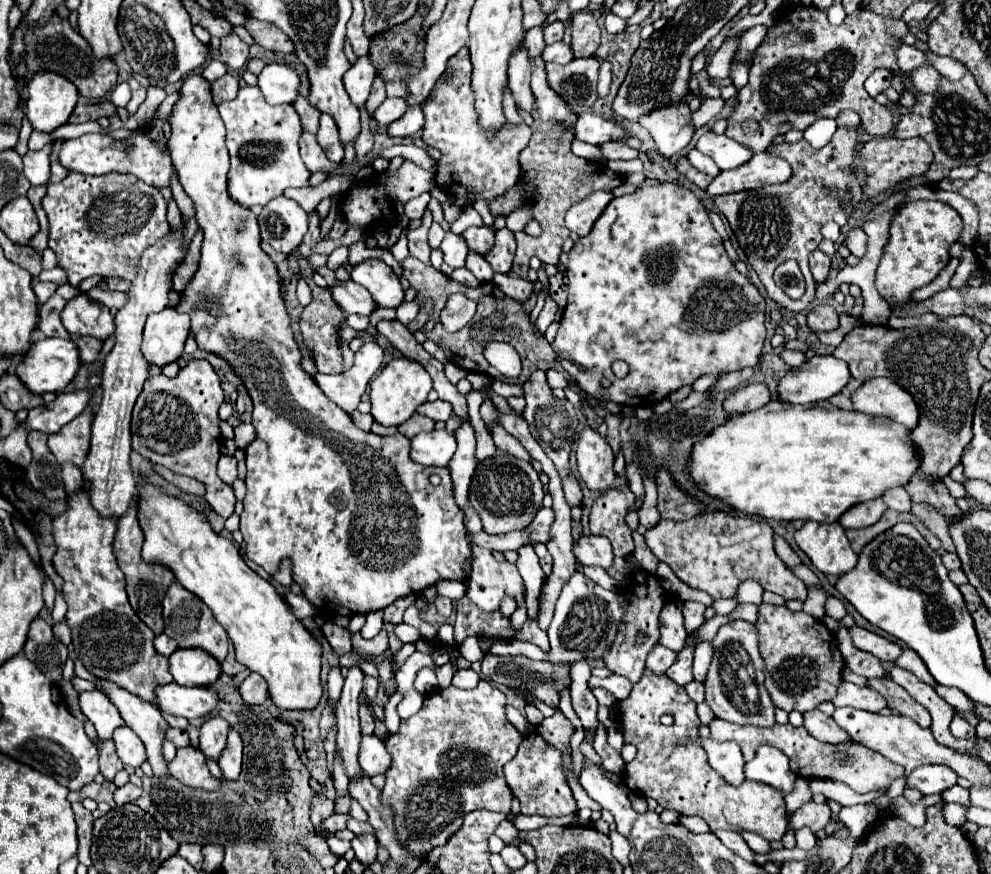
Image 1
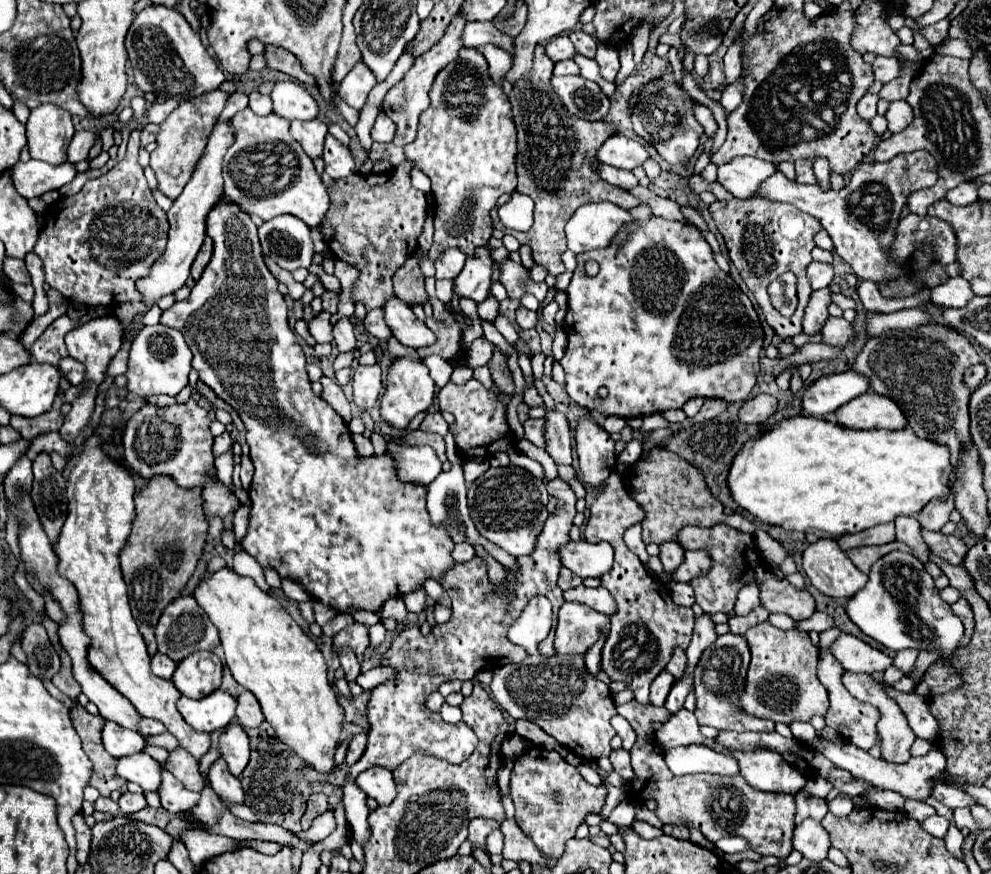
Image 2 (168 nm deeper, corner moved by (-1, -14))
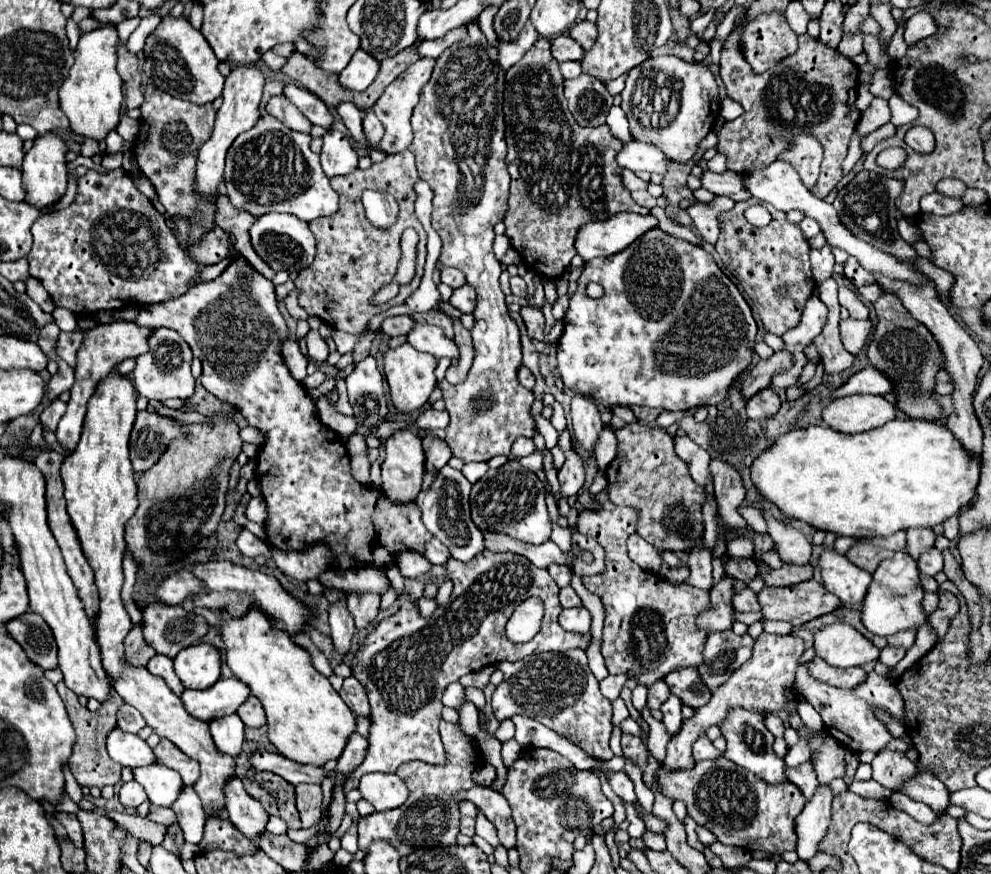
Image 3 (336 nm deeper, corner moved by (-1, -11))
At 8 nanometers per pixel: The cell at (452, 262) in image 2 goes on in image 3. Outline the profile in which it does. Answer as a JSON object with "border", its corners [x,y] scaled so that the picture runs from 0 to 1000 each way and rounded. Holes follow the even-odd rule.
{"border":[[[448,307],[444,314],[446,314],[446,323],[458,332],[470,325],[470,316],[466,316],[466,311],[462,307]]]}

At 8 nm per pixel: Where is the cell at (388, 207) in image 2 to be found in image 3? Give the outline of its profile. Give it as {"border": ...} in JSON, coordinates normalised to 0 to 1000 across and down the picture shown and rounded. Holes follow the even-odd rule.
{"border":[[[408,172],[404,176],[387,181],[383,188],[375,188],[371,195],[357,195],[349,201],[339,201],[333,206],[337,217],[343,222],[343,240],[331,249],[319,249],[313,254],[313,263],[321,279],[319,297],[313,307],[301,314],[297,320],[301,332],[301,348],[311,357],[311,362],[319,362],[325,368],[333,371],[337,378],[345,378],[351,382],[365,382],[373,364],[392,355],[400,348],[406,348],[422,327],[428,314],[428,297],[430,297],[430,265],[424,252],[418,247],[418,211],[422,208],[422,197],[418,190],[418,176]],[[369,215],[379,215],[381,220],[392,220],[400,227],[404,236],[402,254],[392,263],[377,261],[369,247],[363,231],[363,220]],[[410,261],[418,261],[424,270],[422,277],[422,295],[420,295],[420,316],[412,327],[404,330],[404,336],[385,350],[375,350],[373,341],[385,327],[394,325],[400,304],[404,297],[404,270]]]}

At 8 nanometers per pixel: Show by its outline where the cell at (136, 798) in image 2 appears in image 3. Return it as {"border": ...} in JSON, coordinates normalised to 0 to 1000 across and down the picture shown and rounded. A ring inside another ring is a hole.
{"border":[[[131,892],[131,895],[123,897],[123,902],[121,902],[121,918],[127,924],[139,924],[147,915],[149,915],[149,911],[147,911],[145,902],[137,892]]]}

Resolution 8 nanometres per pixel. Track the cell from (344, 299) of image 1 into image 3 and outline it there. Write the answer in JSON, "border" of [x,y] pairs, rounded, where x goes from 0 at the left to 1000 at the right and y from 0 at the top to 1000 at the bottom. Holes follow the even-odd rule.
{"border":[[[398,362],[385,368],[385,380],[392,384],[404,384],[404,382],[412,382],[414,375],[418,375],[418,366],[414,362]]]}

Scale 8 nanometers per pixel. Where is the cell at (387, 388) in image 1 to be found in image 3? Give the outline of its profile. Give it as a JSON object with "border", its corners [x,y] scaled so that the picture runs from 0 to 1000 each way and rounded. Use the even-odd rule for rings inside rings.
{"border":[[[412,391],[398,398],[398,400],[394,398],[387,405],[387,428],[390,428],[390,435],[394,439],[396,462],[402,471],[416,471],[416,469],[426,467],[432,460],[432,455],[440,442],[440,428],[438,428],[440,419],[442,419],[442,412],[438,407],[422,403]]]}

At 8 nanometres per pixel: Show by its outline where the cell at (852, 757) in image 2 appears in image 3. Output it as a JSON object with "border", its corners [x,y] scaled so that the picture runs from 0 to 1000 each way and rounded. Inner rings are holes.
{"border":[[[926,881],[926,888],[918,892],[918,897],[912,899],[914,911],[918,911],[924,918],[936,920],[945,931],[951,931],[959,922],[959,906],[953,902],[945,888],[940,888],[934,881]]]}

